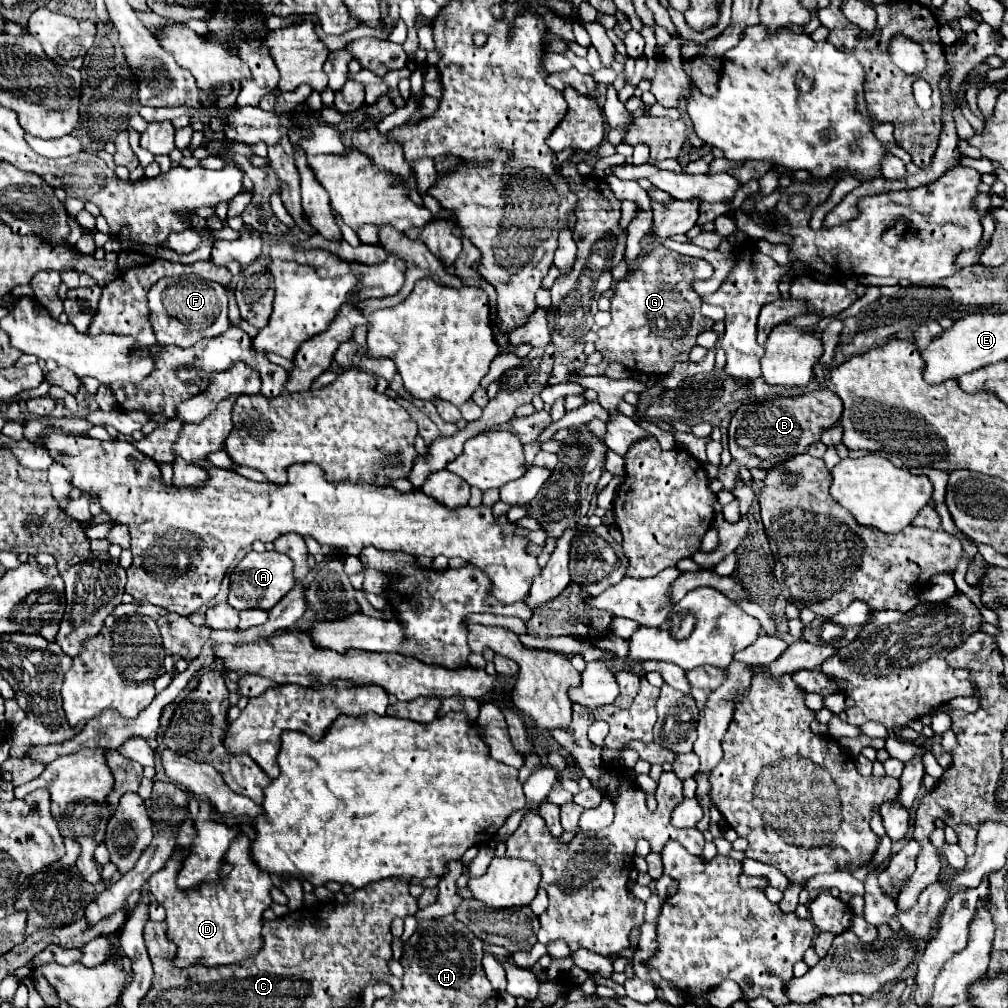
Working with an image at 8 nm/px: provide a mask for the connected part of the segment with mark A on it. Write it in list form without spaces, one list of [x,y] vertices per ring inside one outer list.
[[[248,552],[246,558],[234,568],[230,574],[230,606],[236,610],[248,610],[248,608],[262,608],[270,610],[274,608],[294,586],[292,578],[292,560],[286,554],[280,552]]]

